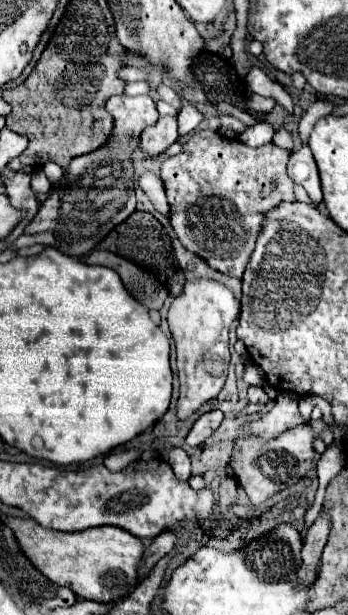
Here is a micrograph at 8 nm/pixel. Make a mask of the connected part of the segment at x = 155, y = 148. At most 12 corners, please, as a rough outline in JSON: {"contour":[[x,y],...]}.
{"contour":[[159,117],[141,135],[147,157],[163,155],[177,141],[177,117]]}

